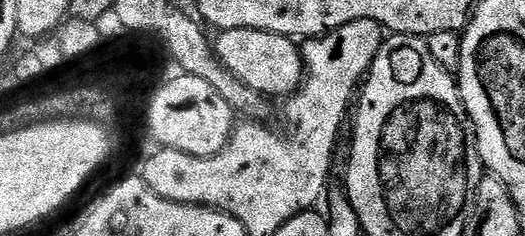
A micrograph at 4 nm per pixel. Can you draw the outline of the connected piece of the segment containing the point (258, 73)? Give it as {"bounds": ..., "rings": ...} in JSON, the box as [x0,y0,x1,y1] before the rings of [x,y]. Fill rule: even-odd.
{"bounds":[215,29,305,99],"rings":[[[227,29],[218,37],[221,38],[215,41],[217,60],[227,67],[227,71],[231,71],[233,77],[247,83],[247,87],[256,93],[269,99],[285,99],[301,88],[305,63],[294,38],[254,29]]]}

